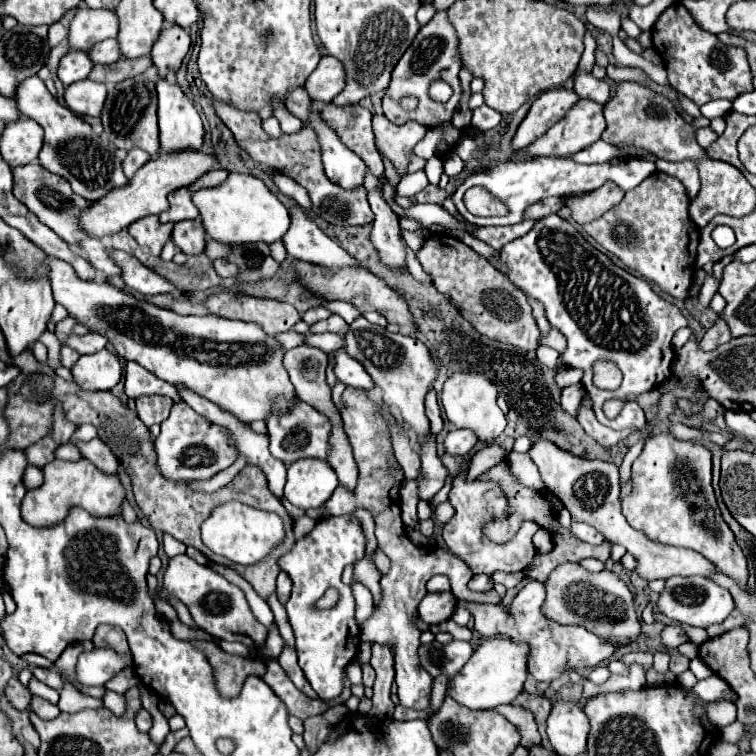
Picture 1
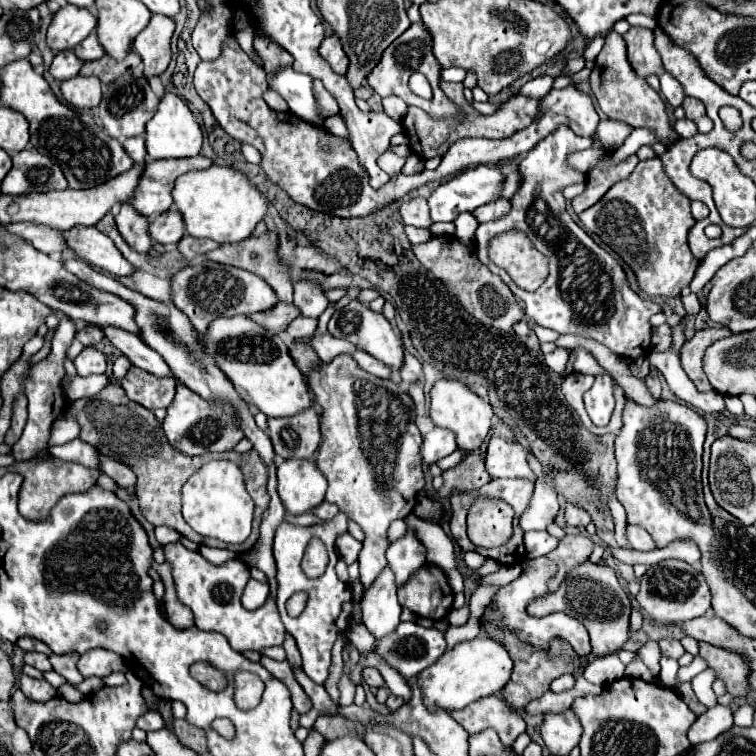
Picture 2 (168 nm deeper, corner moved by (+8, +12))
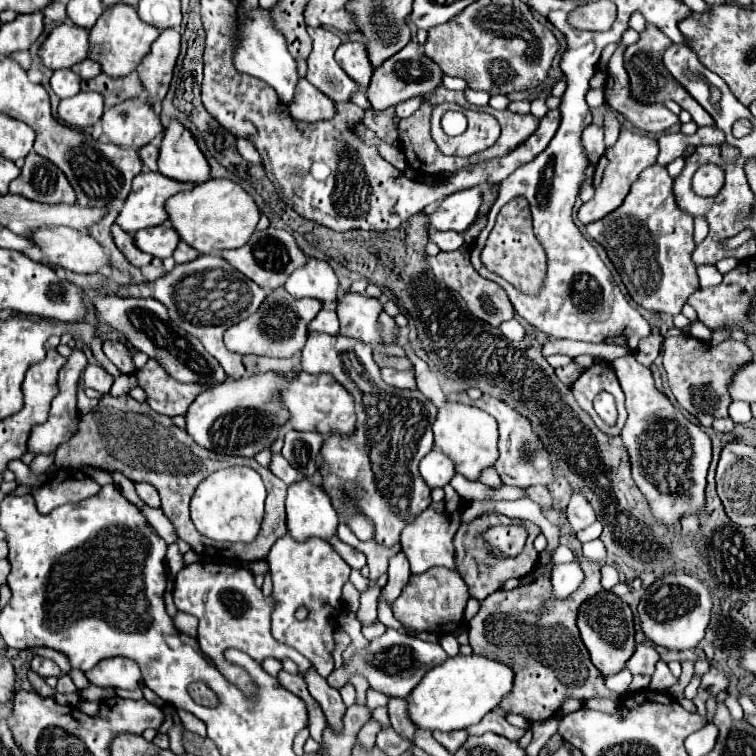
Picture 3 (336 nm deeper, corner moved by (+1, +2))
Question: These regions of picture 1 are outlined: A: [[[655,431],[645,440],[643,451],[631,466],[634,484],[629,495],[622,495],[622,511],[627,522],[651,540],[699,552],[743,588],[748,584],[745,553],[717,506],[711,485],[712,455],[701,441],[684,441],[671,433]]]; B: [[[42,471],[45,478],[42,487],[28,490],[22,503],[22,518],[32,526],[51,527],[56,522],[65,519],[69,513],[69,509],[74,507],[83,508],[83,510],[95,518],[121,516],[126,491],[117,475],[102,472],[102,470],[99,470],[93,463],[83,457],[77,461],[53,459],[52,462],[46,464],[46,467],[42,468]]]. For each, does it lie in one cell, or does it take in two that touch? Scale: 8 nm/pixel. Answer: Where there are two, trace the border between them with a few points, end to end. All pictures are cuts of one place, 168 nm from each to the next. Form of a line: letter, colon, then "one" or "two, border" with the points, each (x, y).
A: one
B: one

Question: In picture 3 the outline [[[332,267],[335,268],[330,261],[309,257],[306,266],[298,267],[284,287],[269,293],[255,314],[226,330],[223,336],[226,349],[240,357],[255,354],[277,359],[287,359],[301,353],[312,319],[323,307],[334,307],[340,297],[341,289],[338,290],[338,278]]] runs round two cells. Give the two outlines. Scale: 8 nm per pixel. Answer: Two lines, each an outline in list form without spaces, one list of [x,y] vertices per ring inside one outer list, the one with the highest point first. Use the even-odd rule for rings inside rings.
[[[309,257],[306,266],[298,267],[283,288],[294,298],[315,298],[323,307],[334,307],[341,289],[332,267],[330,261]]]
[[[283,287],[273,290],[255,314],[226,330],[223,336],[224,345],[227,350],[239,354],[240,357],[245,354],[277,359],[294,357],[294,354],[303,350],[309,333],[308,325],[322,308],[321,302],[315,298],[294,298]]]

